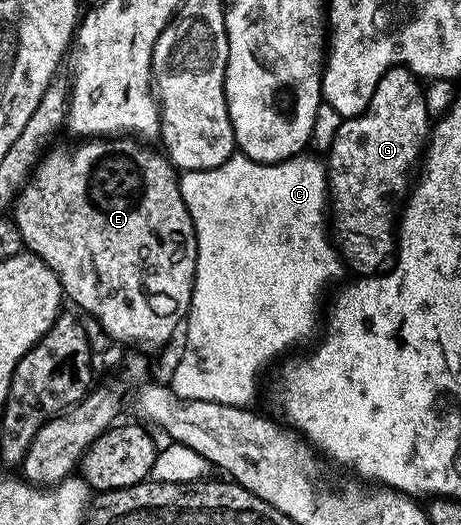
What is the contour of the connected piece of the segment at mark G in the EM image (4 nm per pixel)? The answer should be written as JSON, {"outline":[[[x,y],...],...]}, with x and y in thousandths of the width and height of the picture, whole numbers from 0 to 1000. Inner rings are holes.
{"outline":[[[855,124],[844,135],[835,135],[835,143],[826,143],[826,150],[818,158],[818,166],[809,173],[809,189],[800,196],[800,204],[783,219],[757,223],[733,232],[738,238],[727,246],[727,261],[735,269],[727,269],[718,276],[718,293],[705,299],[705,320],[709,324],[709,356],[714,362],[714,442],[735,476],[735,488],[744,491],[744,503],[755,514],[761,512],[764,522],[779,528],[809,528],[833,518],[831,512],[842,510],[844,499],[861,482],[861,383],[857,390],[857,375],[863,379],[881,377],[894,350],[894,331],[902,328],[905,316],[911,312],[913,301],[922,291],[922,278],[931,259],[931,217],[924,204],[924,181],[920,164],[913,160],[911,149],[892,139],[876,124]]]}

